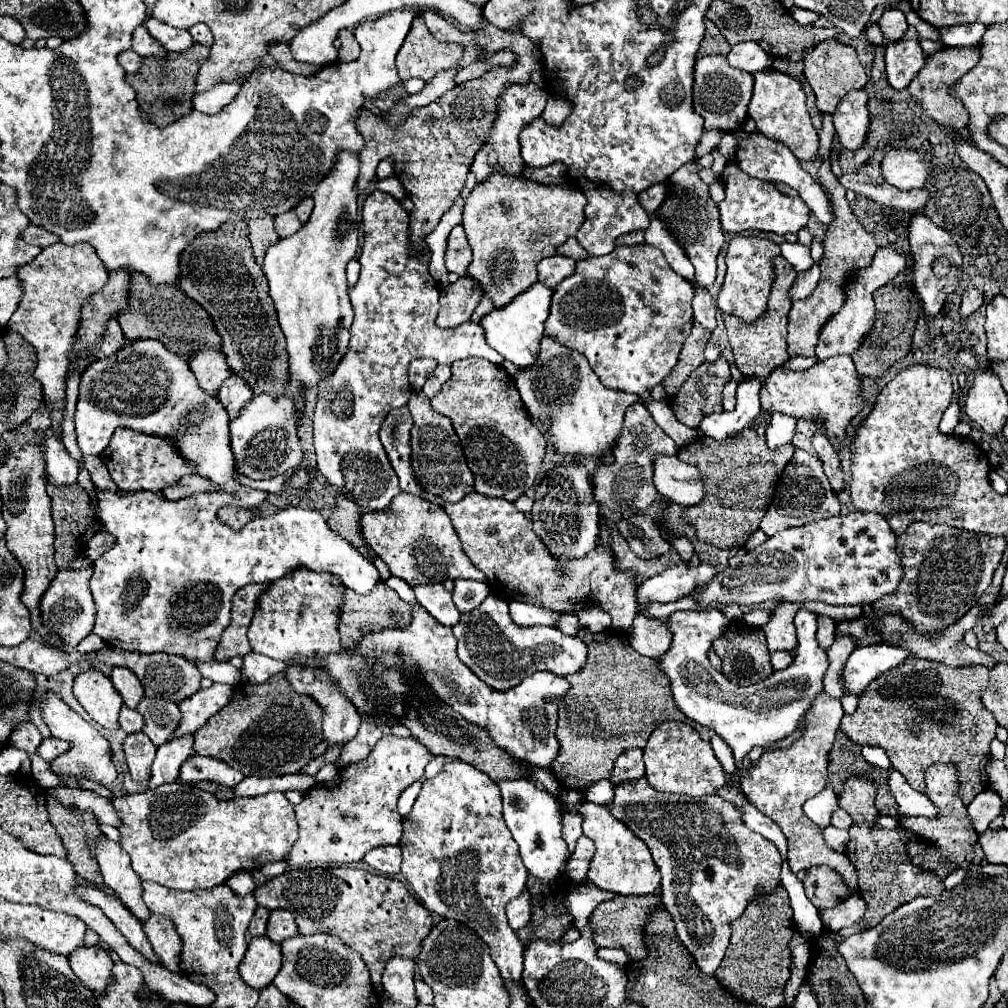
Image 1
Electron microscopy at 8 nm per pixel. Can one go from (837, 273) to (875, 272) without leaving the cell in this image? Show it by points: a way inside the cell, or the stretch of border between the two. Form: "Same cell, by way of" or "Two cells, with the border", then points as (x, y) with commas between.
Two cells, with the border (836, 313), (843, 307), (845, 301), (844, 287), (848, 277), (856, 269), (861, 269), (871, 264), (873, 256), (880, 245)

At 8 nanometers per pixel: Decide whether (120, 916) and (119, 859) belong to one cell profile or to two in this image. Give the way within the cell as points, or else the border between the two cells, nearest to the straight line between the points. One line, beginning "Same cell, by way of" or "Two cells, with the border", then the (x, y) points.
Two cells, with the border (105, 889), (114, 897), (117, 897), (125, 905), (125, 908), (142, 923)

